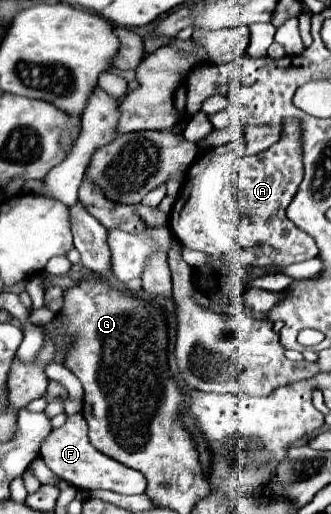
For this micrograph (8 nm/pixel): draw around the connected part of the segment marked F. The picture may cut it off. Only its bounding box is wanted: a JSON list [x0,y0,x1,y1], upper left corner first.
[41,413,145,495]

